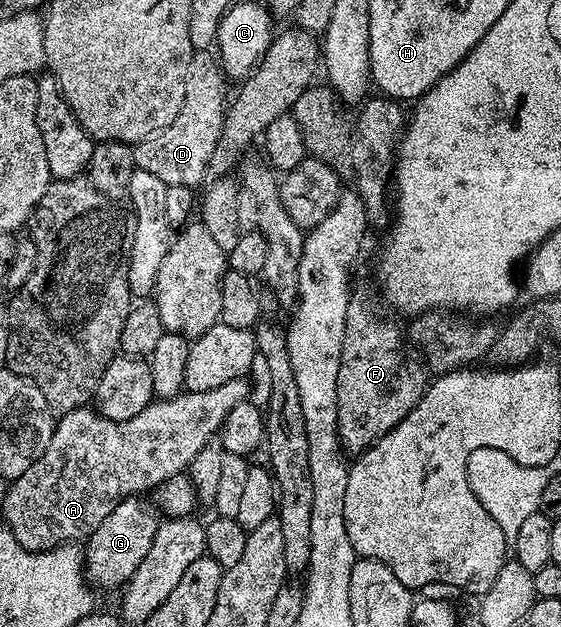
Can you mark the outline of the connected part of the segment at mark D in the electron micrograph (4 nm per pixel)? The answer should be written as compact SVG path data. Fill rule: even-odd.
M196 51L192 55L192 63L188 63L180 115L176 115L176 119L172 119L170 126L162 130L160 135L133 146L135 166L156 175L156 179L160 179L166 186L201 186L225 121L228 106L226 83L228 81L219 58L210 51Z

